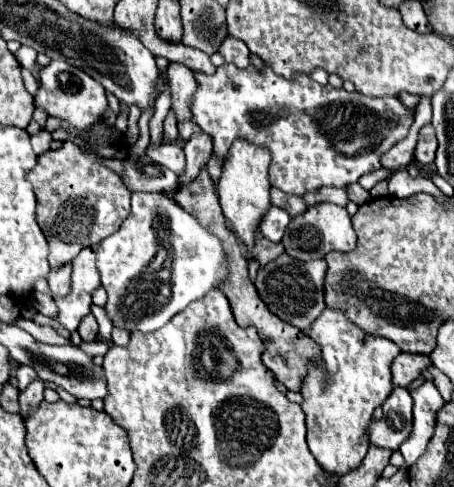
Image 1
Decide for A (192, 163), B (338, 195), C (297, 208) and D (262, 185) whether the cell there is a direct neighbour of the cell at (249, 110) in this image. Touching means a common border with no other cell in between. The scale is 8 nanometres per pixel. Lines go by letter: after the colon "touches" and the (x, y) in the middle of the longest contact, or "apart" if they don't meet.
A: touches (210, 138)
B: touches (322, 187)
C: touches (285, 191)
D: touches (260, 146)

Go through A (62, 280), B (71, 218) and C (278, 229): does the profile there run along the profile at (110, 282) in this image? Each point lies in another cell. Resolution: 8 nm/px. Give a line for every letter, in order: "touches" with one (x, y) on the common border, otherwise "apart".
A: apart
B: touches (121, 222)
C: apart

